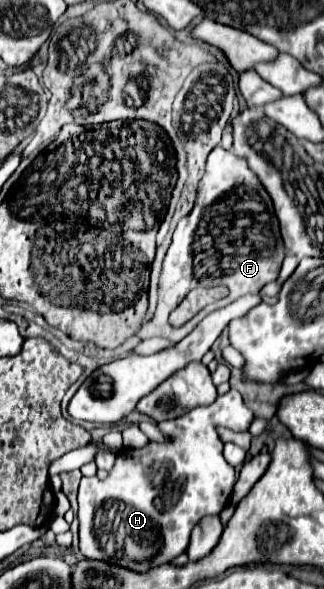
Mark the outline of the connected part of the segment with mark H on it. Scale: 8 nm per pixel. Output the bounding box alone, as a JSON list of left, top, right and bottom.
[78,389,254,571]

